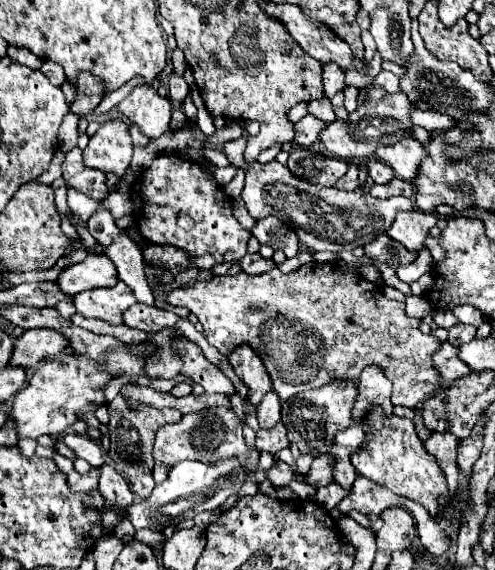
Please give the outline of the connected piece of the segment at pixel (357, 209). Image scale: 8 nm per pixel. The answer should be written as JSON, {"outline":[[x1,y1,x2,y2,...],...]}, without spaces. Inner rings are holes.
{"outline":[[239,137,235,141,227,141,223,145,223,153,229,159,233,167,239,167,245,171,245,187,243,187,243,201,247,211,255,217,279,217,285,223,293,227,297,233,299,243,309,247,311,253,319,251,353,251,359,245,369,243,377,235,385,233,387,227,391,227,391,219,399,211,409,211,415,209,411,199,403,197,391,197,391,199,377,199,369,195,367,185,357,187,355,191,339,191,333,187,323,187,323,185,311,185,303,179,297,179,285,165,271,161,271,163,247,163,243,153,245,153,245,139],[367,219,375,219,375,223,367,223]]}

